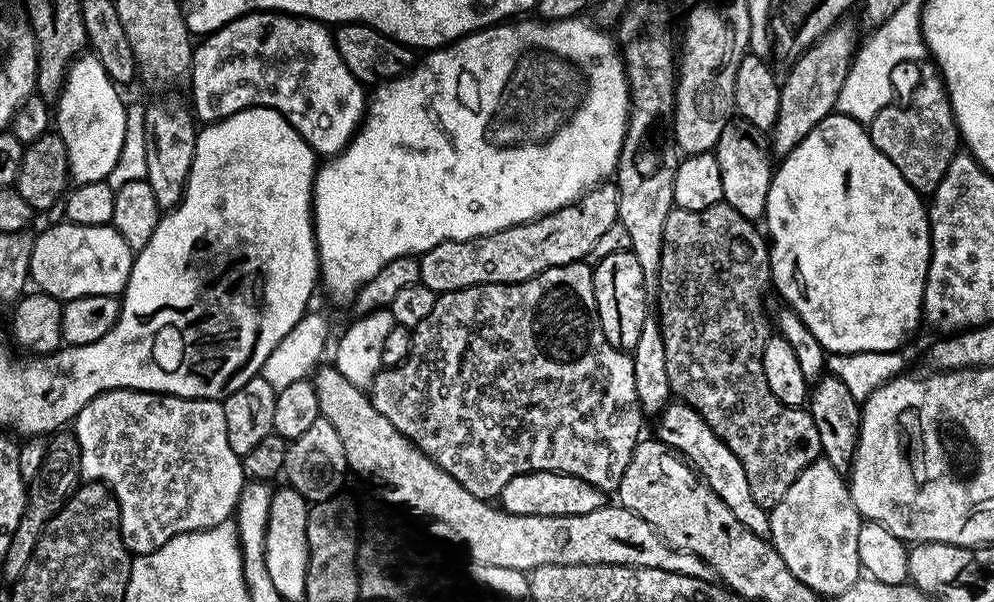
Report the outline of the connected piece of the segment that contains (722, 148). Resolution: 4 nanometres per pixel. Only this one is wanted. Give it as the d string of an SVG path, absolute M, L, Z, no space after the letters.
M733 118L722 130L722 138L718 138L714 155L718 162L718 170L722 170L723 203L729 204L742 218L753 222L764 220L764 211L768 201L768 191L772 185L774 164L768 161L769 149L760 140L755 131L750 130L749 124L739 118Z

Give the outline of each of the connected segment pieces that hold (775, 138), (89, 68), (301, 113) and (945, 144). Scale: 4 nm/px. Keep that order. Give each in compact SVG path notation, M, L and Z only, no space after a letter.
M845 18L830 28L824 36L818 37L807 50L787 69L788 77L780 84L778 118L770 133L770 148L777 157L788 155L818 122L833 115L836 99L846 82L846 74L852 69L852 58L858 48L855 40L856 28L851 19Z
M81 54L73 60L72 65L68 68L68 74L64 77L64 87L61 88L58 99L54 104L54 128L59 132L62 142L66 142L66 158L68 159L68 175L73 185L85 184L86 182L98 182L99 180L107 180L110 170L114 170L114 166L118 166L118 158L122 154L122 142L126 142L126 100L120 97L121 89L106 74L106 70L102 70L102 62L98 62L95 54Z
M263 10L249 11L247 16L239 16L226 26L222 26L218 31L211 32L209 36L203 37L192 49L192 70L190 73L190 85L192 84L192 104L191 111L197 121L204 124L213 124L215 120L224 120L230 114L238 114L247 108L273 108L278 110L298 130L302 139L311 146L312 151L320 158L331 158L337 156L346 145L352 141L356 134L356 129L360 126L360 121L364 119L366 111L366 91L365 85L342 62L342 54L338 54L335 35L321 21L310 20L306 16L289 16L283 12L265 12Z
M932 62L921 63L919 68L920 81L908 105L905 108L889 106L880 111L870 121L870 135L874 146L878 146L878 150L882 150L882 154L886 154L894 166L898 166L898 174L902 174L902 178L906 178L916 192L931 194L936 191L938 182L942 182L962 141L960 130L956 127L956 116L952 113L948 88L944 85L939 68Z

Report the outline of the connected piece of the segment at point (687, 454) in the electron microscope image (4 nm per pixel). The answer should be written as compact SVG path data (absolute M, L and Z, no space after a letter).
M669 402L655 424L655 439L668 445L673 452L688 461L708 488L714 490L714 494L718 494L718 498L722 498L726 506L730 506L730 514L734 514L734 518L738 518L738 522L742 522L746 530L763 537L769 535L769 509L754 502L754 494L750 494L750 482L746 478L746 470L742 470L742 462L738 462L734 450L730 450L730 446L726 446L716 437L714 430L710 430L707 422L689 404Z

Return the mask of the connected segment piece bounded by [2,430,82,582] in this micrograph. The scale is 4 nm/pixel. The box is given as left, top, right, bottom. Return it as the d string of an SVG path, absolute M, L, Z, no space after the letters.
M57 431L47 441L44 461L28 489L28 501L26 510L22 514L22 522L18 522L18 530L14 530L14 538L10 538L10 550L6 550L6 562L2 566L2 572L8 582L14 582L20 577L22 570L26 570L26 562L30 562L30 554L34 554L34 546L38 546L38 538L42 538L42 530L46 530L46 522L50 522L50 518L54 518L54 514L62 510L62 506L76 491L81 480L80 447L75 431Z

